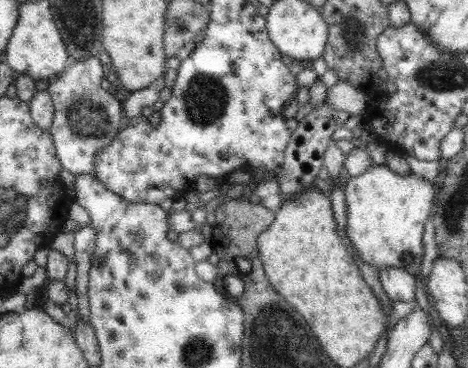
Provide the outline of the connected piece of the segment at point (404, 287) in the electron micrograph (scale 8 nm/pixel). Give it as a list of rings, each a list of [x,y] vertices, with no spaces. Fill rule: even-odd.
[[[383,268],[378,272],[379,281],[391,301],[415,302],[416,275],[403,268]]]

